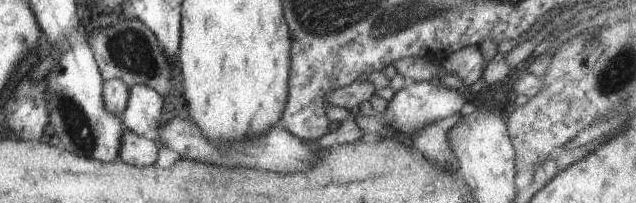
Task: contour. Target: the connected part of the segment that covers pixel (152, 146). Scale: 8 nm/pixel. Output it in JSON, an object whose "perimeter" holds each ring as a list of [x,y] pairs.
{"perimeter":[[[125,129],[120,141],[118,156],[122,162],[132,166],[150,166],[158,158],[158,144],[156,141]]]}

